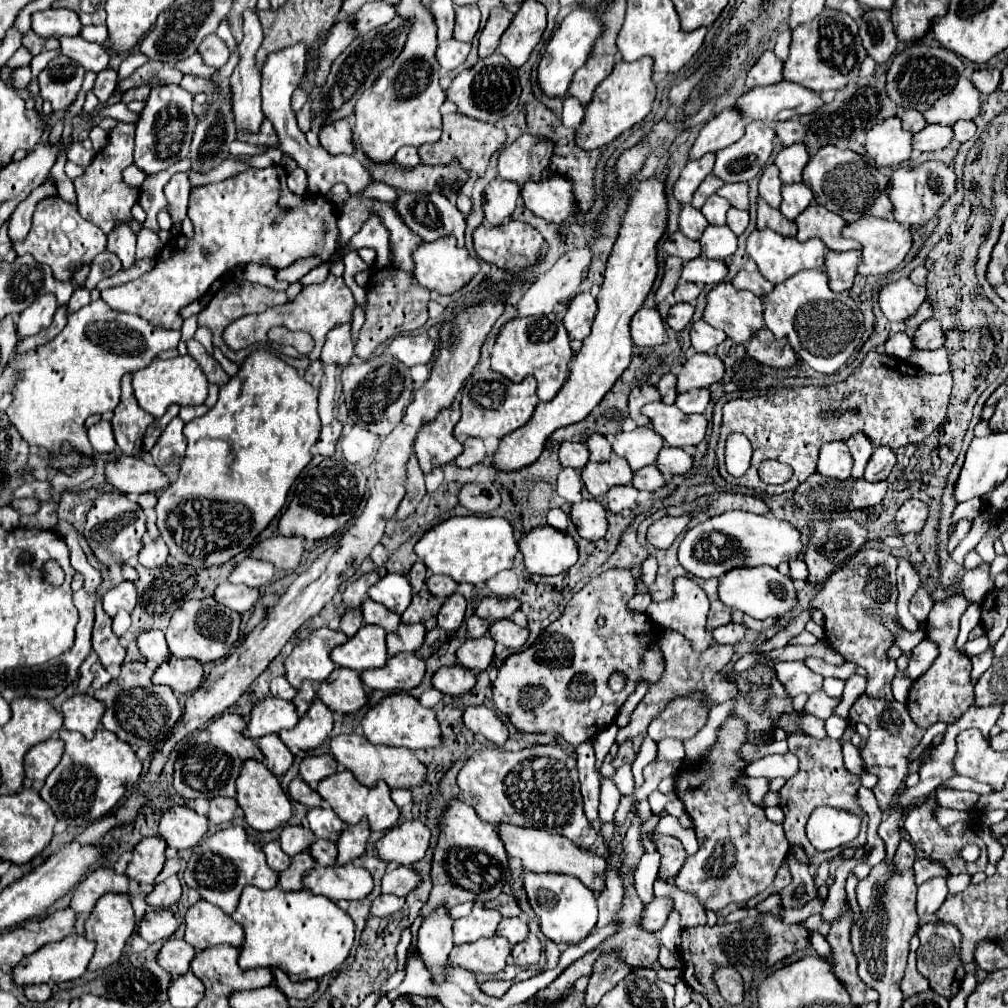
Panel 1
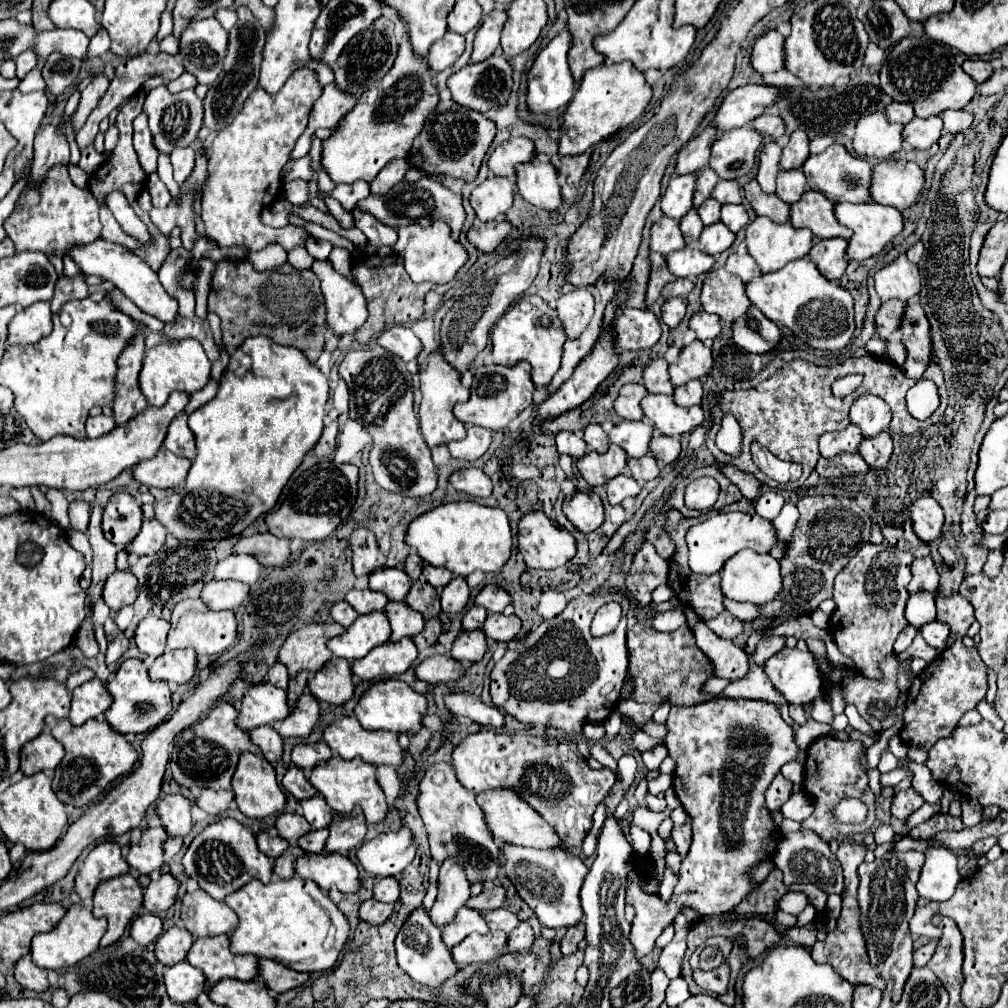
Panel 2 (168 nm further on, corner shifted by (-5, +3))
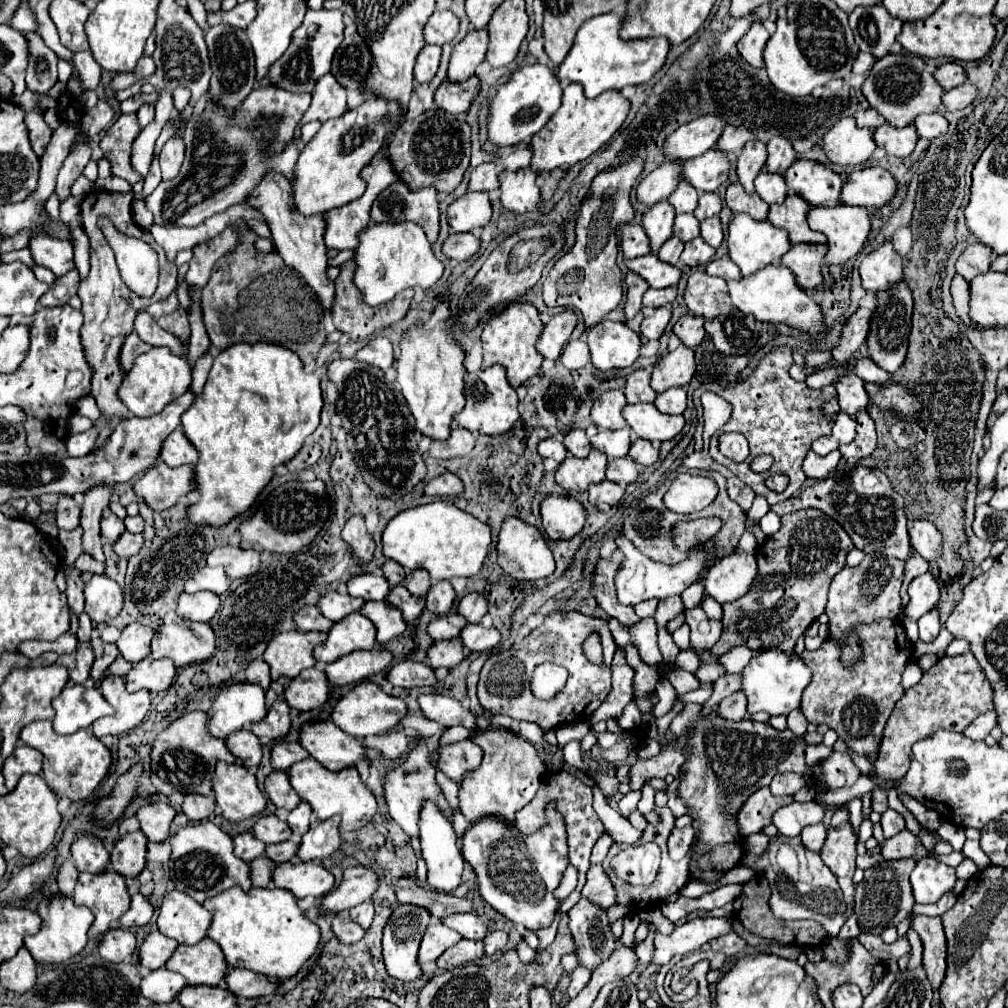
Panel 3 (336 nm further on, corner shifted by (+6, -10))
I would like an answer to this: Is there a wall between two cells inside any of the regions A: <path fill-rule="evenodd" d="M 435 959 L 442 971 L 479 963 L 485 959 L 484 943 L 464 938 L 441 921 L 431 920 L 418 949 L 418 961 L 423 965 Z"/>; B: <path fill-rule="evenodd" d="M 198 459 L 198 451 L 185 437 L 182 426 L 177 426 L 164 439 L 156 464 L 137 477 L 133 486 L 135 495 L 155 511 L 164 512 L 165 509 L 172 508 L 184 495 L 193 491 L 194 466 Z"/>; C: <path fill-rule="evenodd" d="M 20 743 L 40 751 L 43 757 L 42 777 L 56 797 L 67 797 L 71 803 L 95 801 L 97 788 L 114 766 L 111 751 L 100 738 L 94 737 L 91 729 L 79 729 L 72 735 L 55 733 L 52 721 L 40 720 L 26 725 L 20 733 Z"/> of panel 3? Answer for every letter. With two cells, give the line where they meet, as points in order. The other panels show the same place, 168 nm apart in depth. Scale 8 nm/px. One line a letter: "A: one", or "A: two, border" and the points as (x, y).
A: two, border (463, 938), (450, 945), (436, 959)
B: two, border (159, 458), (172, 467), (180, 464), (190, 464), (193, 466)
C: one

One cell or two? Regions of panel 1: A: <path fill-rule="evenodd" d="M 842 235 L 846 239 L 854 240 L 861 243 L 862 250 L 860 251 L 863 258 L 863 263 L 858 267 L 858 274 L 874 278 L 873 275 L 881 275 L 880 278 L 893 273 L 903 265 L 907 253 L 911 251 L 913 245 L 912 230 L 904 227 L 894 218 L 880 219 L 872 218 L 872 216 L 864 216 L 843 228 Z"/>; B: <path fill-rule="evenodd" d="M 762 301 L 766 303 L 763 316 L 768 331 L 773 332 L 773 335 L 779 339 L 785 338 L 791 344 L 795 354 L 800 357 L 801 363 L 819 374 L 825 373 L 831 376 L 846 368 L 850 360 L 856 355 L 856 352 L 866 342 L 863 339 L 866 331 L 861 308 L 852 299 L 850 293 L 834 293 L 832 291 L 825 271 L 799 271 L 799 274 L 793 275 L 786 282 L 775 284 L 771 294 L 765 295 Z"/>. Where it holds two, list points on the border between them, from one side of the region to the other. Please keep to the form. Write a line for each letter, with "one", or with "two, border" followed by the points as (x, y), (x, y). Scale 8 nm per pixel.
A: one
B: one

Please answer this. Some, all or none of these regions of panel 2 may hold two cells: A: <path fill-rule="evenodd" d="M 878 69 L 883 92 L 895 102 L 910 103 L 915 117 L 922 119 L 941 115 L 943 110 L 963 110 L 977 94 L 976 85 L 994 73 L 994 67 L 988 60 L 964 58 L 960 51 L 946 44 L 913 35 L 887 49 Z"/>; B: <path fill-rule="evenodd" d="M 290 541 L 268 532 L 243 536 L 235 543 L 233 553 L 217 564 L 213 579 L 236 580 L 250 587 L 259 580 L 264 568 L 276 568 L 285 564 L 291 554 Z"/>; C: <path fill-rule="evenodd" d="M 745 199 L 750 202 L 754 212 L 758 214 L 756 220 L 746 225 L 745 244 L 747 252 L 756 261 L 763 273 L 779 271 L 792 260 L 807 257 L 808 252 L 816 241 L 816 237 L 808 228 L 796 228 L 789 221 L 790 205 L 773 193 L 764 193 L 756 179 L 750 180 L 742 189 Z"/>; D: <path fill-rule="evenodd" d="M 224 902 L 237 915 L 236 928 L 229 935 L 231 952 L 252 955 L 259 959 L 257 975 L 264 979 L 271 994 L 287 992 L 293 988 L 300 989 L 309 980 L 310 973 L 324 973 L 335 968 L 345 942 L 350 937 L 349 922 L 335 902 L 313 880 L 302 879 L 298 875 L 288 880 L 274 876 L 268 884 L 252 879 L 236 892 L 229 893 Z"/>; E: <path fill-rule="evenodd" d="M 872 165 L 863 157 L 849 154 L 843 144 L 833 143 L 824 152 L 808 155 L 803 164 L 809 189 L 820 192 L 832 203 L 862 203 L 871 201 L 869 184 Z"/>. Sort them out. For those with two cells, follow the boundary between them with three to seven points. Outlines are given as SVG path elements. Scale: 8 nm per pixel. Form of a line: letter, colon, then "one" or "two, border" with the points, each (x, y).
A: two, border (964, 58), (960, 63), (960, 67), (977, 84)
B: two, border (233, 553), (251, 555), (263, 568)
C: two, border (758, 215), (767, 215), (778, 223), (788, 221)
D: two, border (259, 959), (274, 959), (292, 969), (309, 973)
E: one

